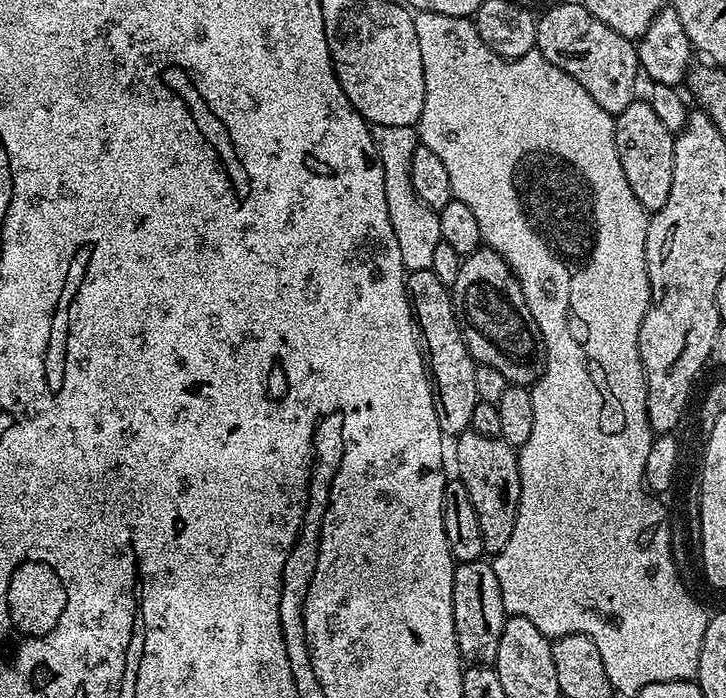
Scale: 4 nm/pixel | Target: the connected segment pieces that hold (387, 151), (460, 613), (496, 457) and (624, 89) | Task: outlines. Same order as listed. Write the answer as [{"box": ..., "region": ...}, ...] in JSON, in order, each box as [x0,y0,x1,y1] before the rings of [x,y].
[{"box":[371,126,442,271],"region":[[[414,126],[371,127],[371,136],[379,150],[379,160],[383,166],[383,189],[386,190],[387,213],[394,228],[395,238],[405,271],[431,268],[434,262],[435,247],[442,243],[439,213],[430,209],[418,198],[410,178],[410,164],[414,150],[418,147],[418,132]]]},{"box":[452,559,506,665],"region":[[[487,559],[456,564],[452,601],[454,626],[461,657],[469,665],[495,665],[506,613],[502,606],[502,590],[498,586],[498,574],[494,574],[492,565]]]},{"box":[455,431,520,554],"region":[[[466,431],[455,437],[456,472],[455,475],[466,486],[470,493],[470,502],[474,502],[474,510],[478,514],[478,526],[482,526],[482,542],[485,553],[495,554],[510,542],[510,534],[514,534],[514,522],[518,518],[518,502],[520,501],[520,461],[517,449],[509,446],[505,440],[495,436],[483,436],[474,431]]]},{"box":[535,3,640,118],"region":[[[583,3],[556,4],[549,12],[539,13],[536,21],[535,51],[541,52],[546,62],[558,66],[558,70],[566,70],[566,74],[570,74],[570,78],[574,78],[578,86],[584,87],[586,94],[590,94],[590,98],[594,98],[594,102],[598,102],[598,106],[602,106],[602,110],[606,110],[614,118],[636,99],[634,78],[640,73],[636,44],[618,34],[618,30],[610,30],[606,22],[598,22],[598,18],[594,18],[594,14],[590,14],[590,10],[586,10]]]}]

